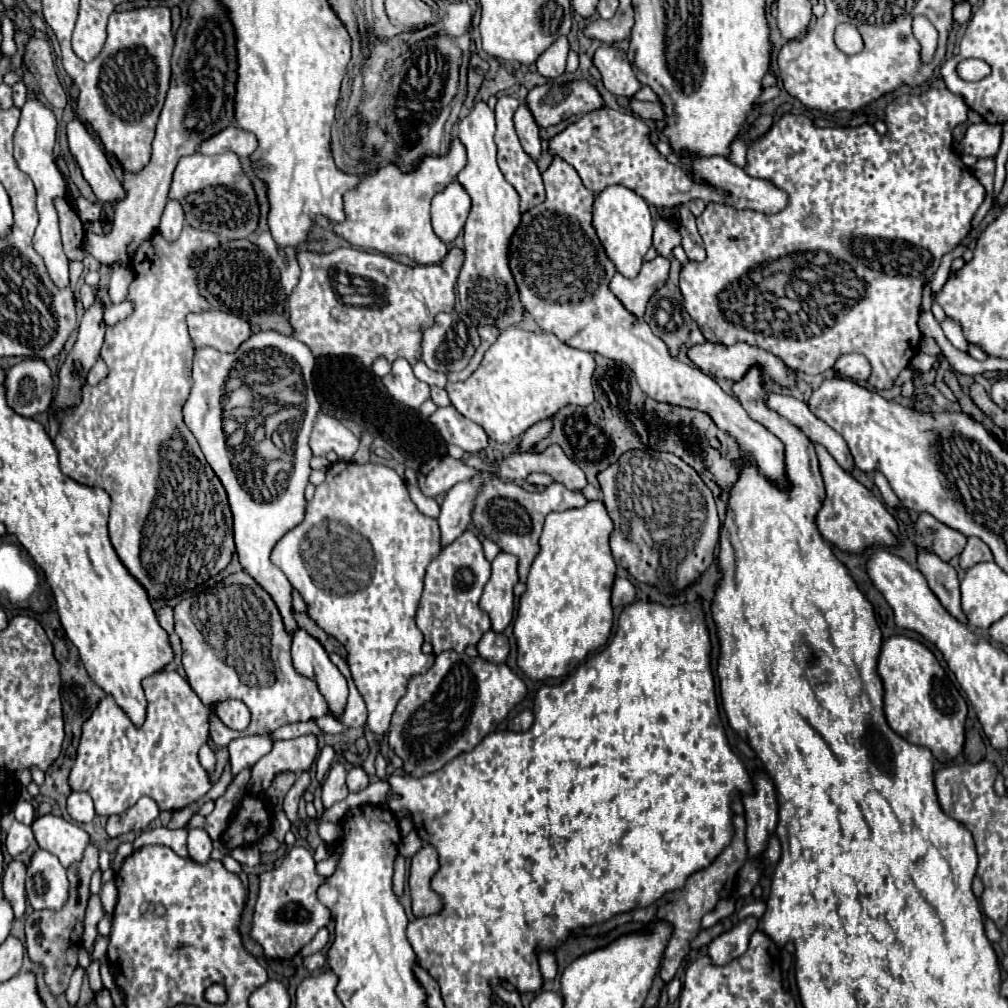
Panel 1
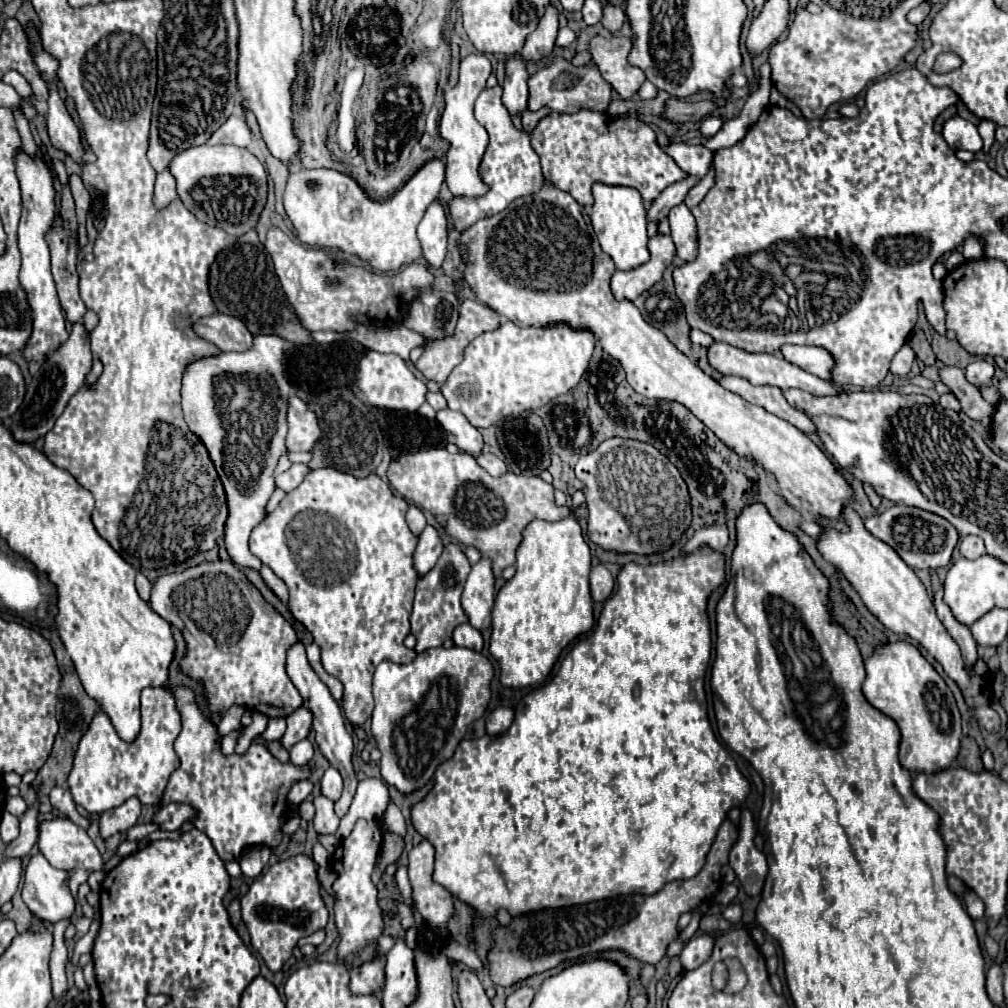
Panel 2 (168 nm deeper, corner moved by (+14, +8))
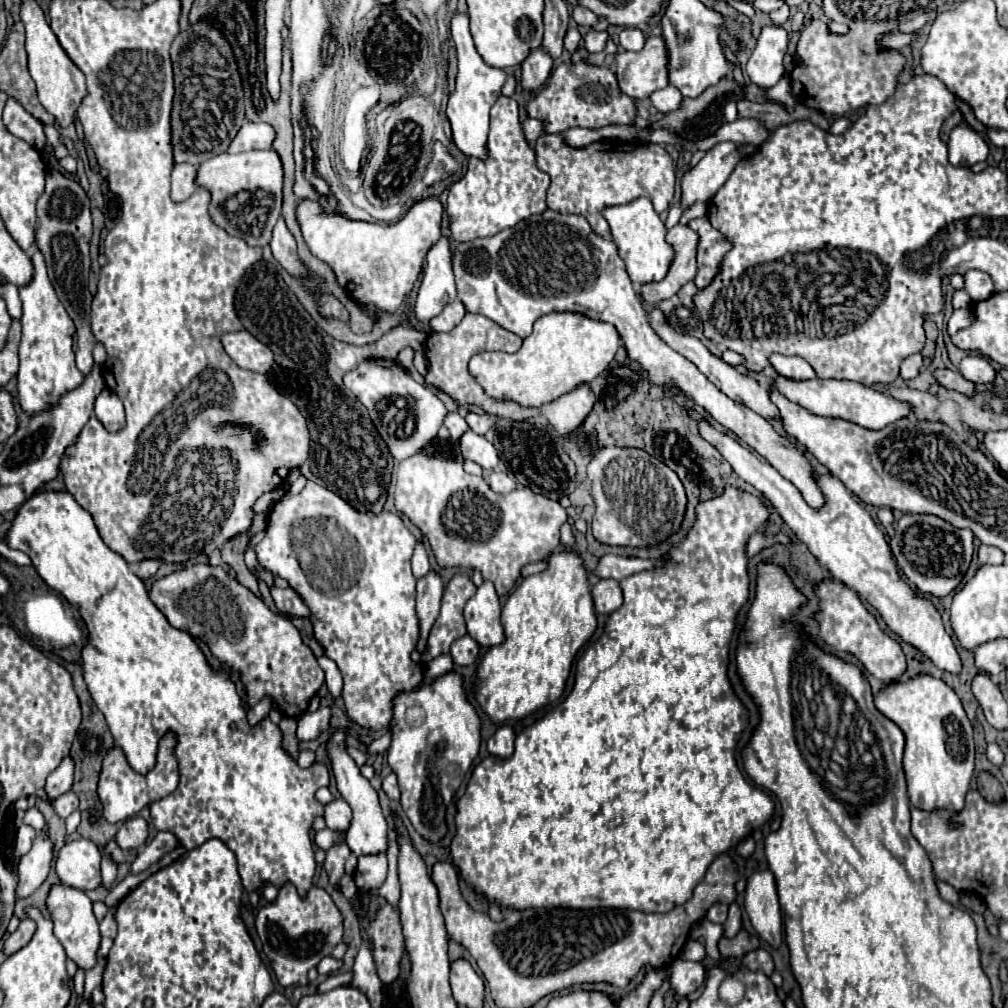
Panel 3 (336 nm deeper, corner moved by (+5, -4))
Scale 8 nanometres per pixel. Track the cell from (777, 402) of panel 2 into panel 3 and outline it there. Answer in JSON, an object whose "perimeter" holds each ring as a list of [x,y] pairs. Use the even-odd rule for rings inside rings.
{"perimeter":[[[648,306],[648,318],[650,318],[650,324],[652,324],[652,328],[656,330],[656,334],[670,346],[670,348],[674,348],[676,352],[680,352],[682,356],[686,356],[720,392],[724,392],[728,398],[732,398],[732,400],[736,400],[736,402],[740,402],[740,404],[744,404],[744,406],[748,406],[750,410],[754,410],[754,412],[758,412],[760,416],[764,416],[766,420],[776,420],[778,418],[778,408],[772,404],[772,400],[770,400],[770,392],[766,390],[766,388],[762,388],[754,378],[750,378],[750,376],[744,376],[744,374],[740,374],[734,366],[728,366],[726,362],[722,362],[720,358],[716,358],[716,356],[712,356],[710,352],[708,352],[708,348],[698,340],[698,338],[694,338],[694,336],[684,336],[684,334],[678,334],[670,324],[666,324],[664,322],[664,314],[660,312],[660,310],[656,310],[654,306]]]}

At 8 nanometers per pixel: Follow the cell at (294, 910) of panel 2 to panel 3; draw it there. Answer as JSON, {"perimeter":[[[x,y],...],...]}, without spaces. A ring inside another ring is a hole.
{"perimeter":[[[284,884],[276,900],[256,914],[256,932],[280,986],[304,986],[308,984],[308,970],[342,942],[342,916],[324,888],[312,886],[306,896],[300,896],[294,884]]]}

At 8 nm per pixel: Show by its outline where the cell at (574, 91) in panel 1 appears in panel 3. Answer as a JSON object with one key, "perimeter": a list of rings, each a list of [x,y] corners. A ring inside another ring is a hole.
{"perimeter":[[[586,62],[560,64],[552,70],[550,78],[528,102],[530,118],[544,122],[544,132],[560,134],[570,128],[602,128],[608,124],[632,124],[636,116],[634,100],[620,92],[616,74],[610,68],[590,66]]]}

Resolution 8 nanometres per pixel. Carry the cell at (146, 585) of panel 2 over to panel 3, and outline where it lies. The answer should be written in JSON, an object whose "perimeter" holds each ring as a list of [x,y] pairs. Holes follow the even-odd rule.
{"perimeter":[[[144,560],[144,562],[140,562],[138,568],[136,568],[136,570],[138,570],[138,572],[136,572],[138,578],[140,578],[140,580],[148,580],[148,578],[152,578],[152,576],[156,574],[156,570],[158,570],[160,564],[162,564],[160,560]]]}

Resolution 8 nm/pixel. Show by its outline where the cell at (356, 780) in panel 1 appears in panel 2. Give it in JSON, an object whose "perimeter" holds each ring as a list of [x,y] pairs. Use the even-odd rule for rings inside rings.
{"perimeter":[[[329,768],[323,778],[321,778],[321,794],[333,802],[337,802],[341,798],[341,790],[343,790],[343,778],[335,768]]]}

